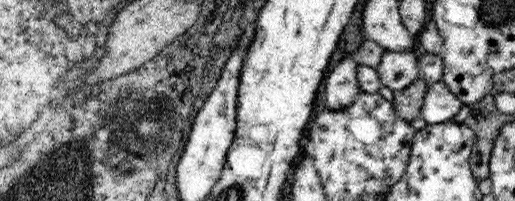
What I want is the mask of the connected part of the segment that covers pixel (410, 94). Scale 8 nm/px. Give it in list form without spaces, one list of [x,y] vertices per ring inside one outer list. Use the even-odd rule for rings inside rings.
[[[418,78],[410,83],[406,89],[393,91],[391,102],[397,115],[408,122],[418,118],[428,88],[429,85]]]

